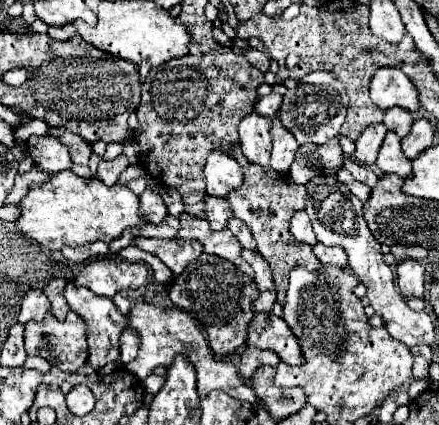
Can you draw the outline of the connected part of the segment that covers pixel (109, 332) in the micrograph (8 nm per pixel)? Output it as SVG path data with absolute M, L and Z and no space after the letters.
M67 282L65 298L69 302L69 308L77 312L85 324L87 324L87 342L89 342L89 364L93 368L101 368L107 362L119 360L119 336L125 330L125 316L119 312L119 308L113 304L113 300L105 296L97 296L87 288L79 288L73 282Z

